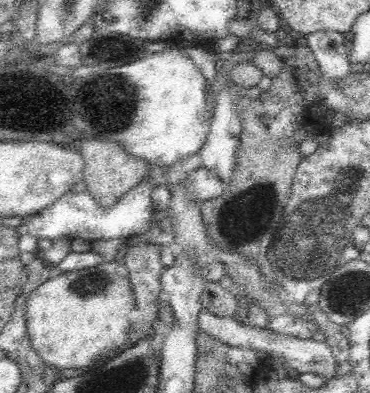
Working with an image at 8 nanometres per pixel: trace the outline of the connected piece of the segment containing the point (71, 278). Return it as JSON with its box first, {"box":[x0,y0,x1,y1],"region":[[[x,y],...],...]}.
{"box":[25,261,135,369],"region":[[[125,261],[102,262],[91,270],[56,273],[25,299],[31,349],[44,364],[58,369],[84,369],[110,355],[128,339],[135,297]]]}

